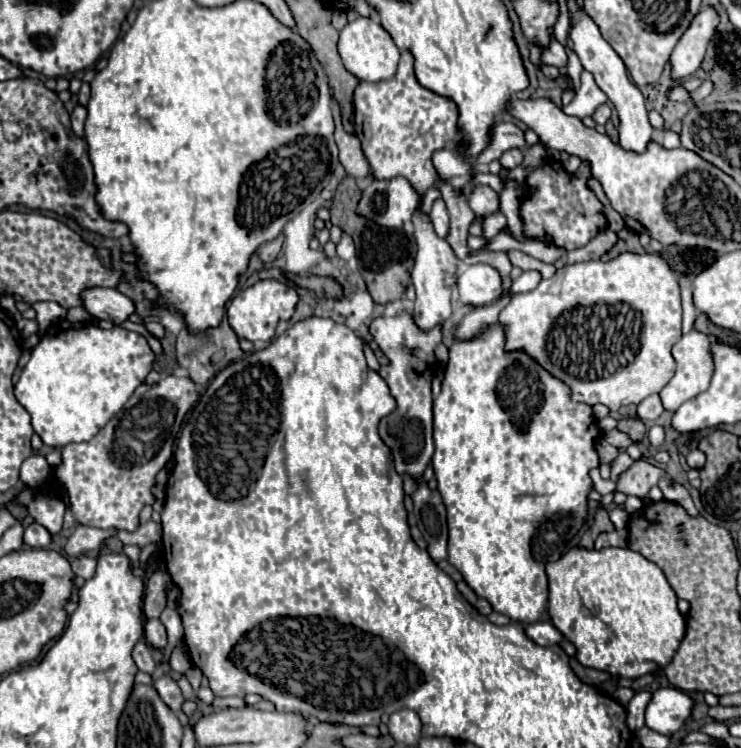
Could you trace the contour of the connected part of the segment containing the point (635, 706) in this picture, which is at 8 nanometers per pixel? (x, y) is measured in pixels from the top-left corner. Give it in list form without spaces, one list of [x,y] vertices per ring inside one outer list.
[[[640,691],[630,701],[630,705],[628,705],[628,727],[632,731],[638,731],[644,727],[644,711],[646,711],[646,705],[650,699],[652,699],[652,693]]]

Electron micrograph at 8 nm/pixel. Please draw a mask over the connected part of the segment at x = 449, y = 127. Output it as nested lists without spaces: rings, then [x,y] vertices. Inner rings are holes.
[[[402,51],[398,71],[392,79],[378,83],[358,81],[354,89],[354,133],[362,143],[364,157],[370,165],[370,177],[406,177],[416,193],[424,197],[440,179],[432,163],[432,153],[456,141],[460,129],[456,129],[456,105],[452,105],[448,97],[424,89],[416,81],[412,53]]]

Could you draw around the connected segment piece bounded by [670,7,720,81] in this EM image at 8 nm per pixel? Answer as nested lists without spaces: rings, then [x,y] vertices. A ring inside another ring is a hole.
[[[702,7],[700,13],[692,19],[692,25],[684,31],[684,37],[680,37],[670,57],[672,77],[676,81],[686,79],[690,73],[694,73],[700,67],[702,57],[706,53],[706,45],[716,33],[718,23],[720,23],[720,17],[714,7]]]

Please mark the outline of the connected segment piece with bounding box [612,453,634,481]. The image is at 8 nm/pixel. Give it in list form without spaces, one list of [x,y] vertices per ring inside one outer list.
[[[620,453],[620,455],[614,459],[614,463],[612,463],[612,481],[616,481],[618,475],[620,475],[624,469],[628,469],[632,463],[634,463],[634,461],[628,457],[628,453]]]

